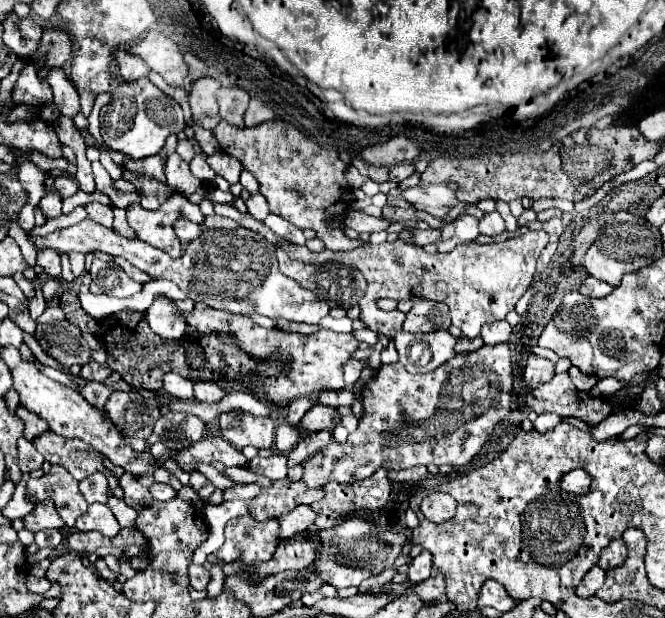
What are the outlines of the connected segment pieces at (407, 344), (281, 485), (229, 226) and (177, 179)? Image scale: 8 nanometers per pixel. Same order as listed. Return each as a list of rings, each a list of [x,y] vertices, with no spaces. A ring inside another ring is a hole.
[[[436,330],[428,334],[398,332],[394,344],[398,348],[400,362],[412,374],[432,372],[456,356],[456,338],[448,330]]]
[[[276,480],[270,488],[262,490],[260,496],[252,502],[250,512],[256,520],[266,520],[266,518],[278,518],[286,512],[292,512],[300,504],[312,504],[318,502],[324,496],[323,489],[308,488],[304,482],[288,482]]]
[[[216,214],[214,216],[206,216],[204,224],[208,228],[224,228],[224,230],[236,230],[236,228],[240,228],[238,222],[230,220],[230,218],[224,218],[224,216],[216,216]]]
[[[178,154],[168,156],[166,166],[164,166],[164,174],[166,174],[166,184],[172,190],[178,190],[186,196],[194,194],[200,186],[200,180],[196,180],[196,176],[192,176],[192,172],[188,168],[188,162],[184,162]]]

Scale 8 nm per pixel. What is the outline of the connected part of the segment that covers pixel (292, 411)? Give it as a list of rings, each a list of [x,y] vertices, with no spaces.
[[[300,398],[300,400],[294,400],[292,404],[288,404],[288,424],[290,426],[298,426],[300,424],[300,418],[304,416],[304,412],[312,406],[312,400],[310,398]]]

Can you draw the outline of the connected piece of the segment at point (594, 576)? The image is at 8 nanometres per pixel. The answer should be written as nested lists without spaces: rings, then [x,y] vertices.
[[[594,564],[594,566],[586,572],[586,576],[582,578],[582,582],[578,584],[576,594],[578,594],[580,598],[590,598],[590,596],[594,596],[594,594],[602,588],[604,578],[606,578],[606,572],[604,572],[598,564]]]

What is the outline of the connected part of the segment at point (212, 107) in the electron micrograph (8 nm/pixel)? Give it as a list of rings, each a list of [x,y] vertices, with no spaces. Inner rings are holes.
[[[200,78],[192,84],[192,90],[190,90],[190,106],[192,106],[194,122],[206,130],[212,130],[222,120],[216,104],[218,88],[220,88],[220,82],[216,78]]]

